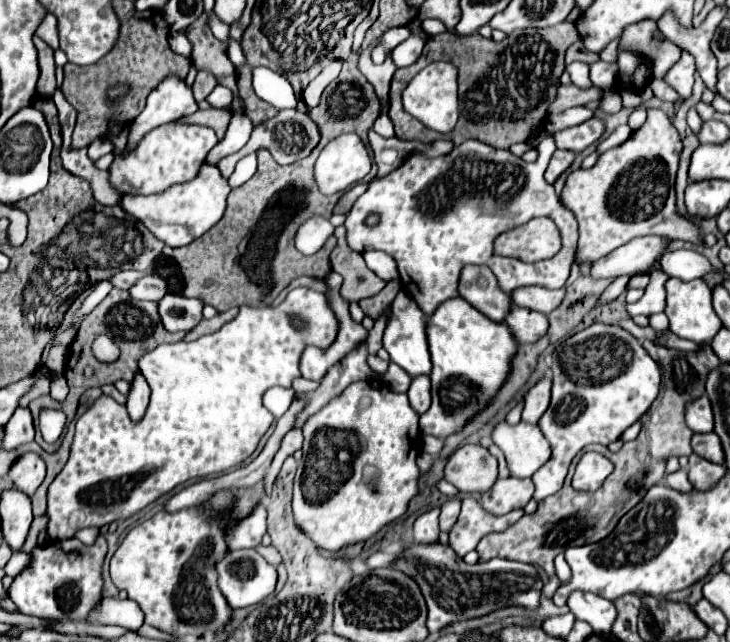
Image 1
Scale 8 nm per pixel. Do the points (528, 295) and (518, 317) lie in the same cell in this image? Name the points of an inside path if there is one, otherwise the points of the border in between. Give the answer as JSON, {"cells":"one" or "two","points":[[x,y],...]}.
{"cells":"two","points":[[512,305],[520,306],[521,308],[528,308],[529,310],[534,310],[540,312],[541,314],[547,315]]}

